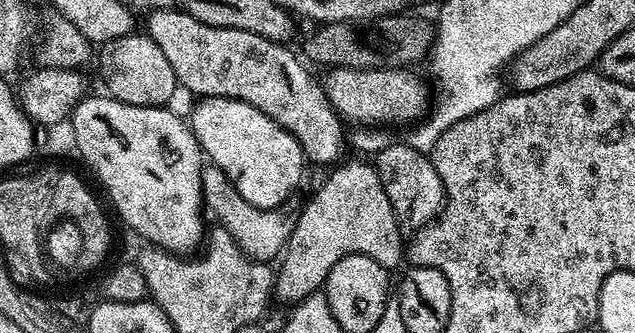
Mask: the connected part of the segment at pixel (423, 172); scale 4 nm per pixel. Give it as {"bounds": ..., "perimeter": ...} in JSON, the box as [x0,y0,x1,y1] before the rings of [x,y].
{"bounds":[373,143,445,230],"perimeter":[[[389,143],[374,154],[373,164],[385,187],[385,195],[389,195],[395,216],[404,226],[411,225],[412,230],[421,229],[430,219],[438,218],[442,213],[445,204],[443,180],[424,150],[415,149],[410,143]]]}

